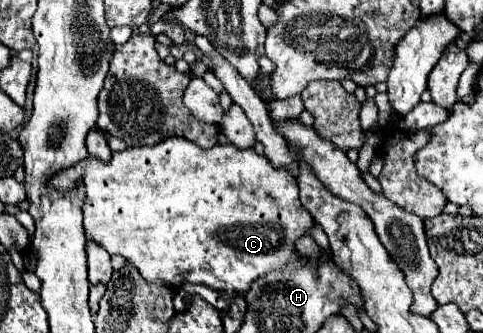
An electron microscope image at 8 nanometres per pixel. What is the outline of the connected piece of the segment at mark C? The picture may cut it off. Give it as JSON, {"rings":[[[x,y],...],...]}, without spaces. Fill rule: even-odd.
{"rings":[[[172,137],[154,147],[128,147],[114,153],[108,165],[88,157],[82,165],[58,173],[52,185],[72,189],[80,177],[86,185],[86,239],[100,243],[110,255],[122,255],[146,281],[162,281],[172,287],[200,283],[226,297],[246,295],[256,279],[298,261],[294,245],[314,227],[314,219],[298,201],[296,177],[284,167],[274,167],[254,149],[238,149],[232,143],[200,149],[192,141]]]}

